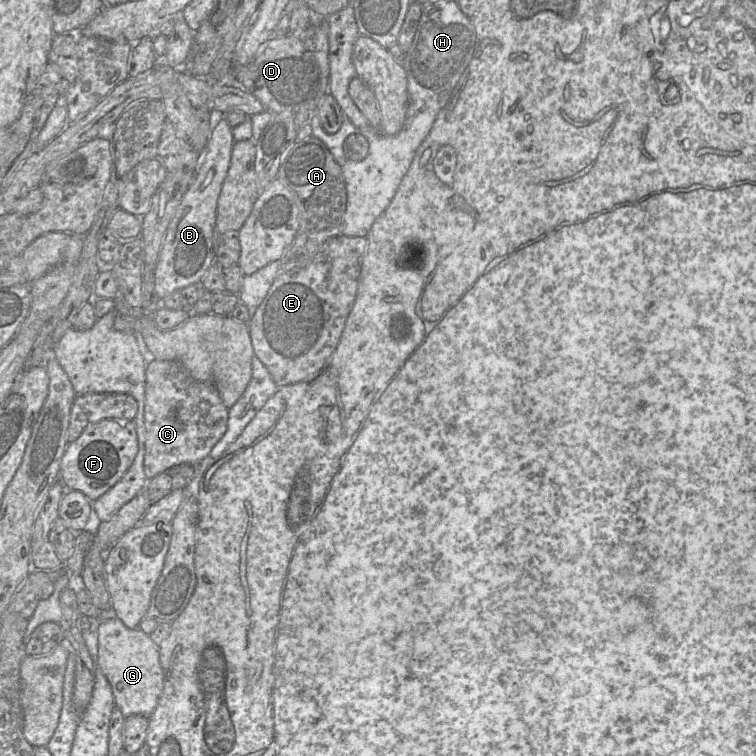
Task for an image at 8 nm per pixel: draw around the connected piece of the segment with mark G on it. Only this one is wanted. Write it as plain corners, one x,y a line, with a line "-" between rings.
118,618
103,619
98,628
98,665
112,688
115,706
126,718
131,715
150,717
157,707
164,688
164,673
160,664
159,647
141,629
130,629

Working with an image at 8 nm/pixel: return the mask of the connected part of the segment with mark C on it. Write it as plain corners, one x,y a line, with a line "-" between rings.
154,360
146,366
145,457
148,480
184,463
206,458
227,430
229,409
212,383
197,381
178,361

